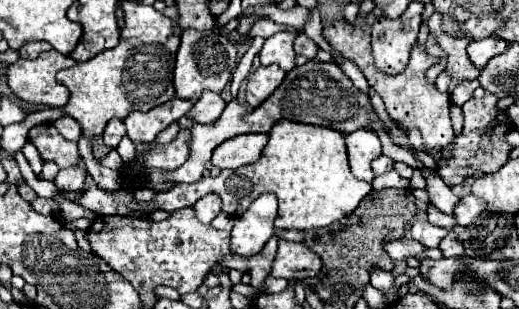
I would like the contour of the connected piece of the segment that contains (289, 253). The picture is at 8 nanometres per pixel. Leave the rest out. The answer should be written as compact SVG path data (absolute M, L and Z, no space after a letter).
M283 239L279 243L279 251L273 261L271 275L299 281L305 277L315 277L321 271L321 267L323 261L305 243L291 243Z

